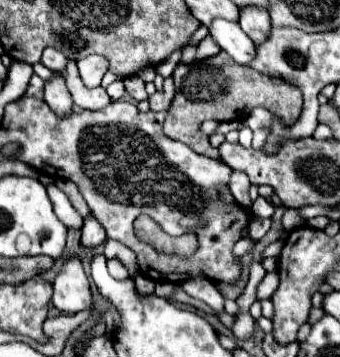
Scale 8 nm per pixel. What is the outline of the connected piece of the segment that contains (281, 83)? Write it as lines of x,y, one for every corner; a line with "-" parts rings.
226,52
194,64
182,64
174,72
176,96
164,120
164,134
172,140
180,140
190,146
194,152
220,160
218,150
208,142
208,136
202,134
200,126
204,120
242,120
250,114
252,108
262,106
272,114
280,116
286,126
292,126
302,114
302,92
296,86
290,86
282,78
272,78
250,70
248,66
236,64

